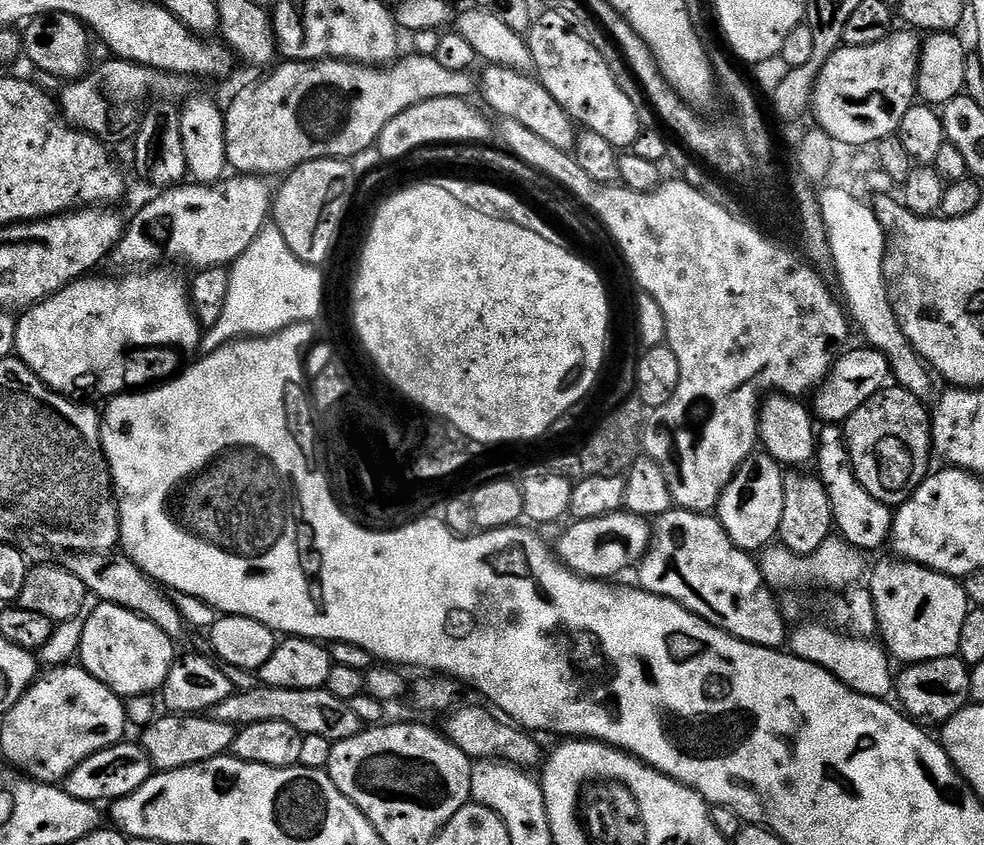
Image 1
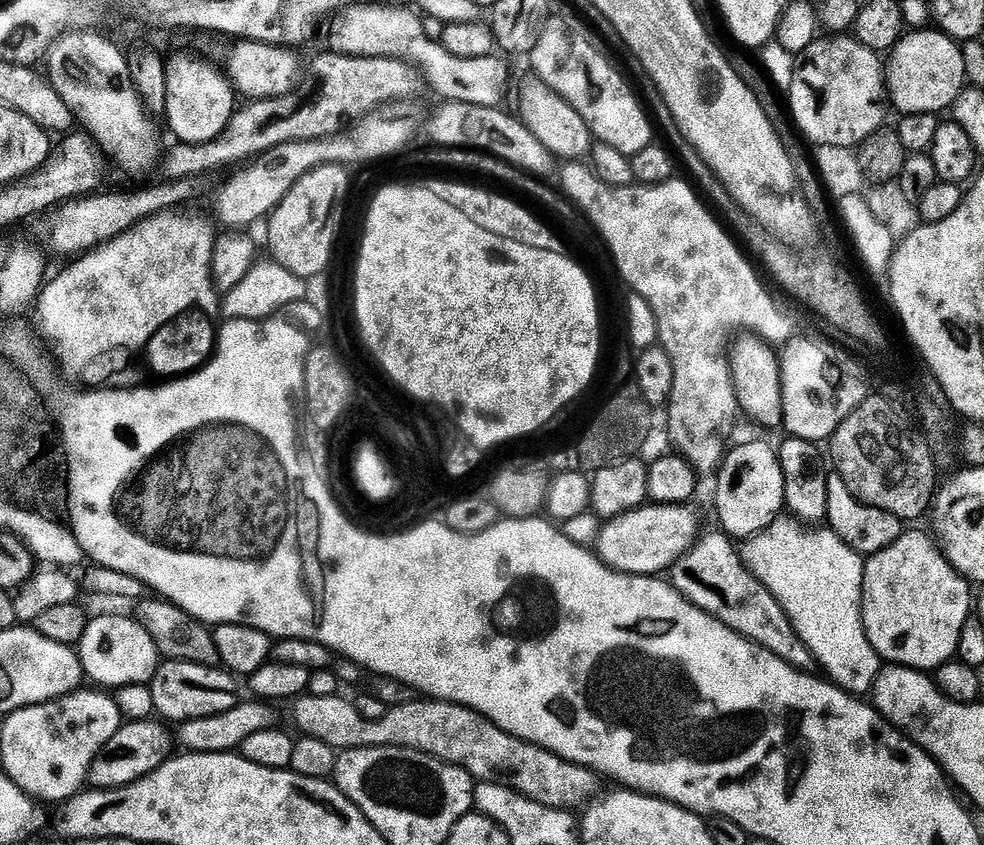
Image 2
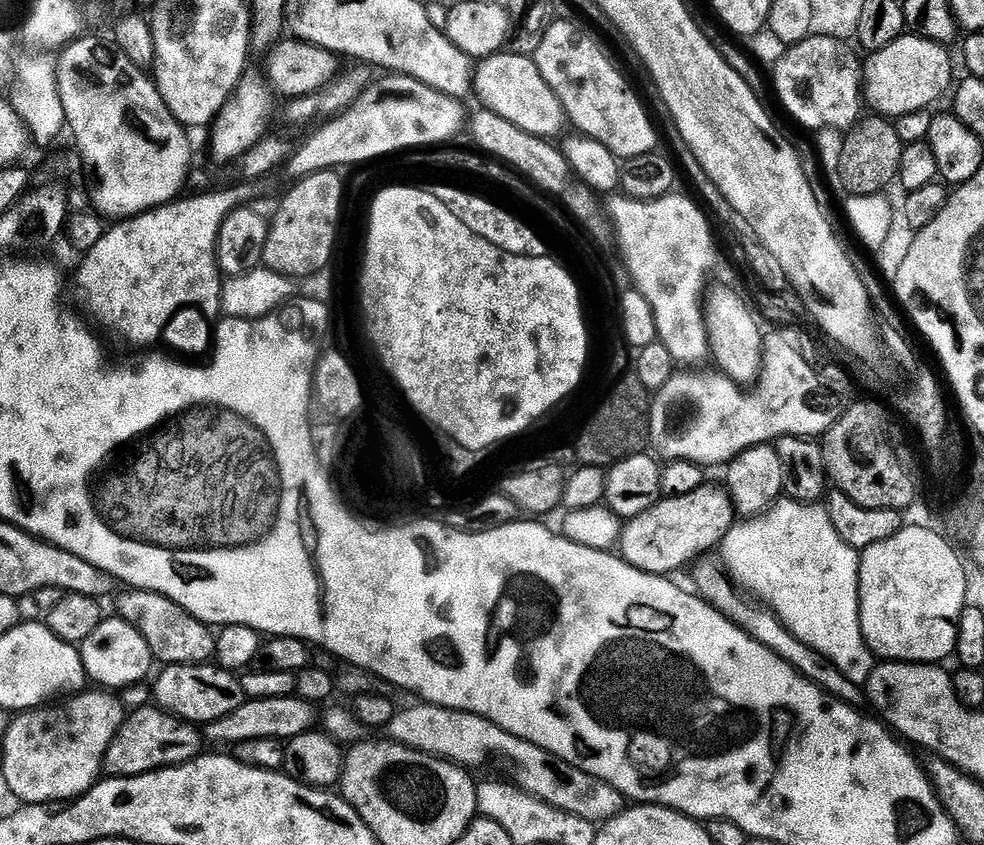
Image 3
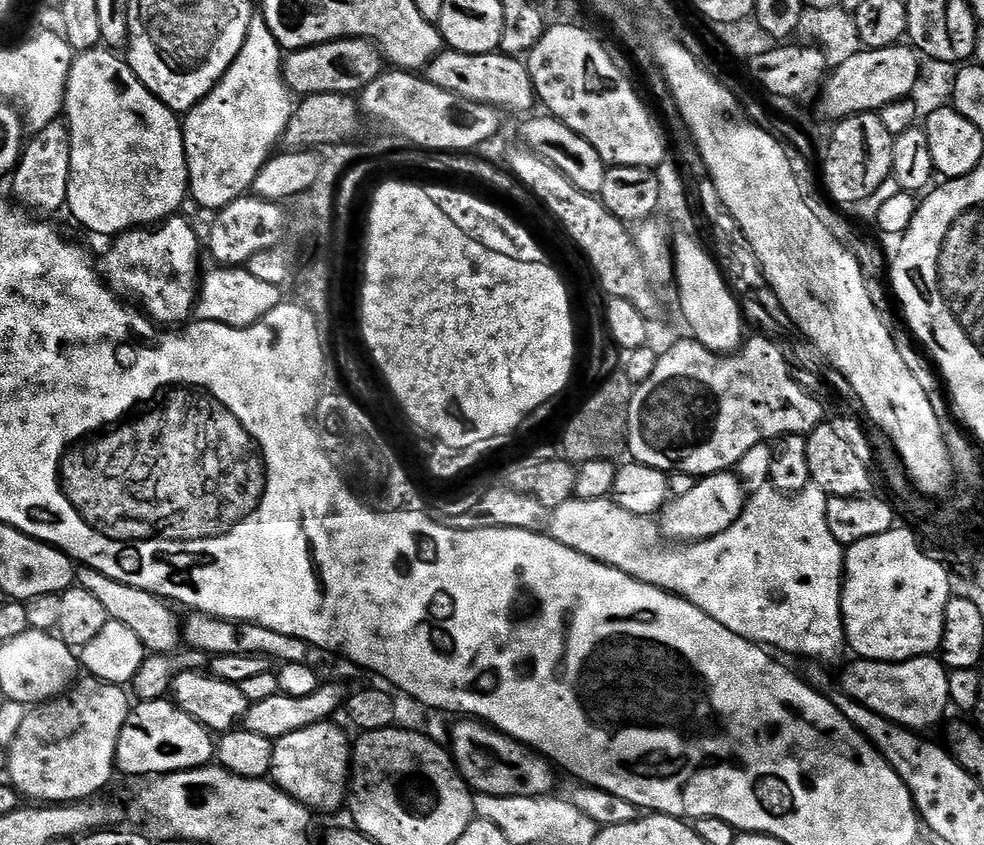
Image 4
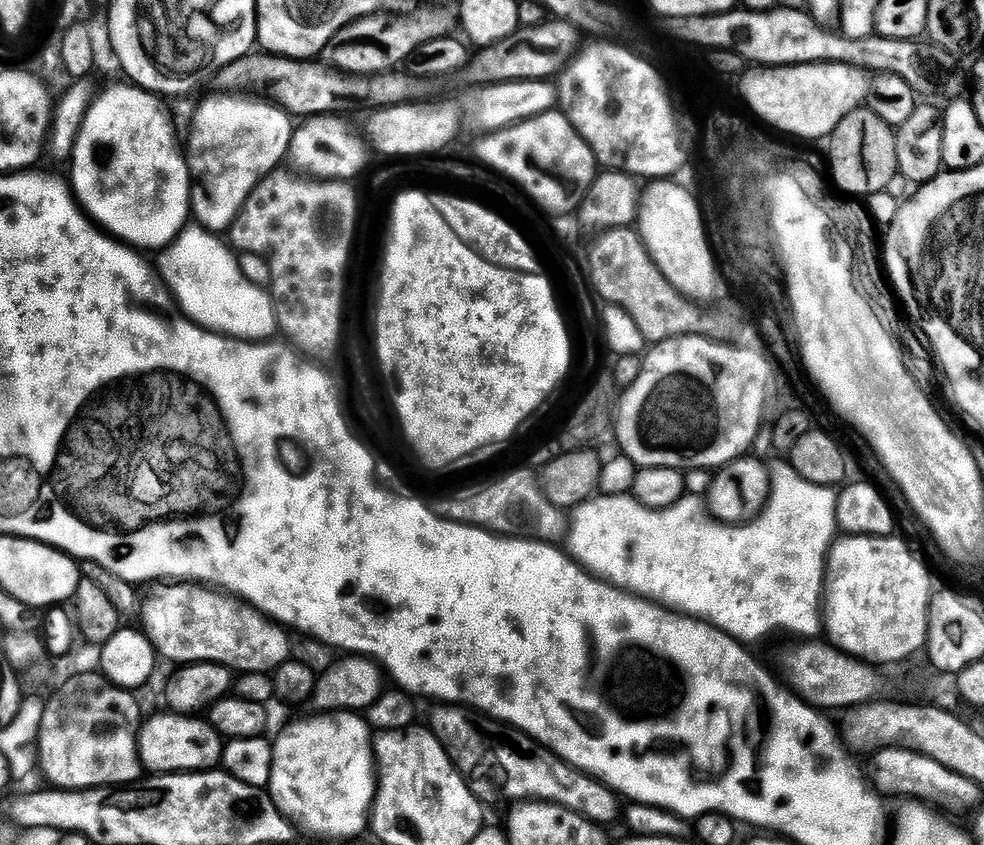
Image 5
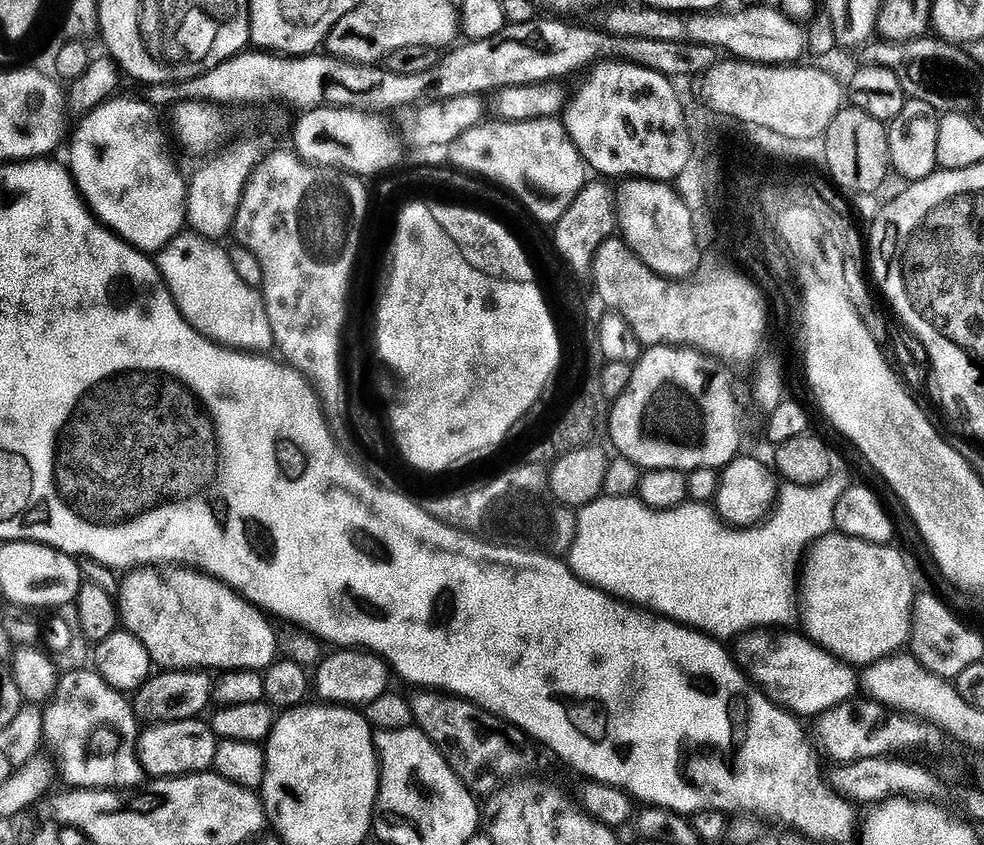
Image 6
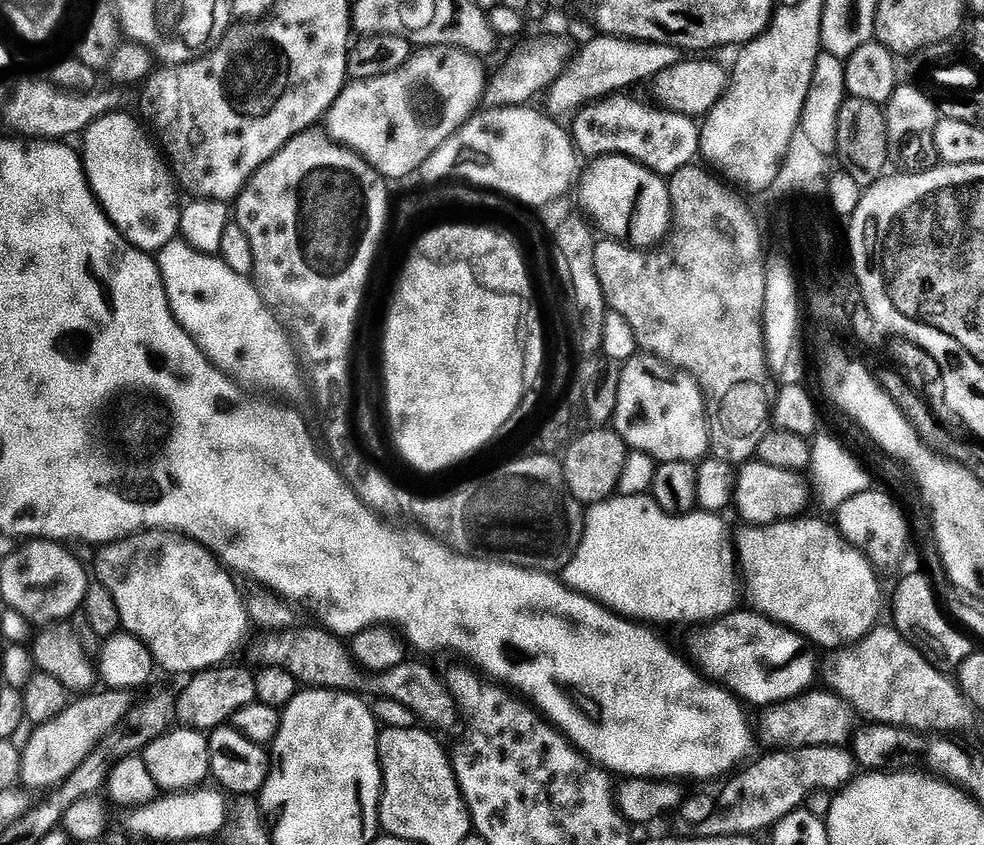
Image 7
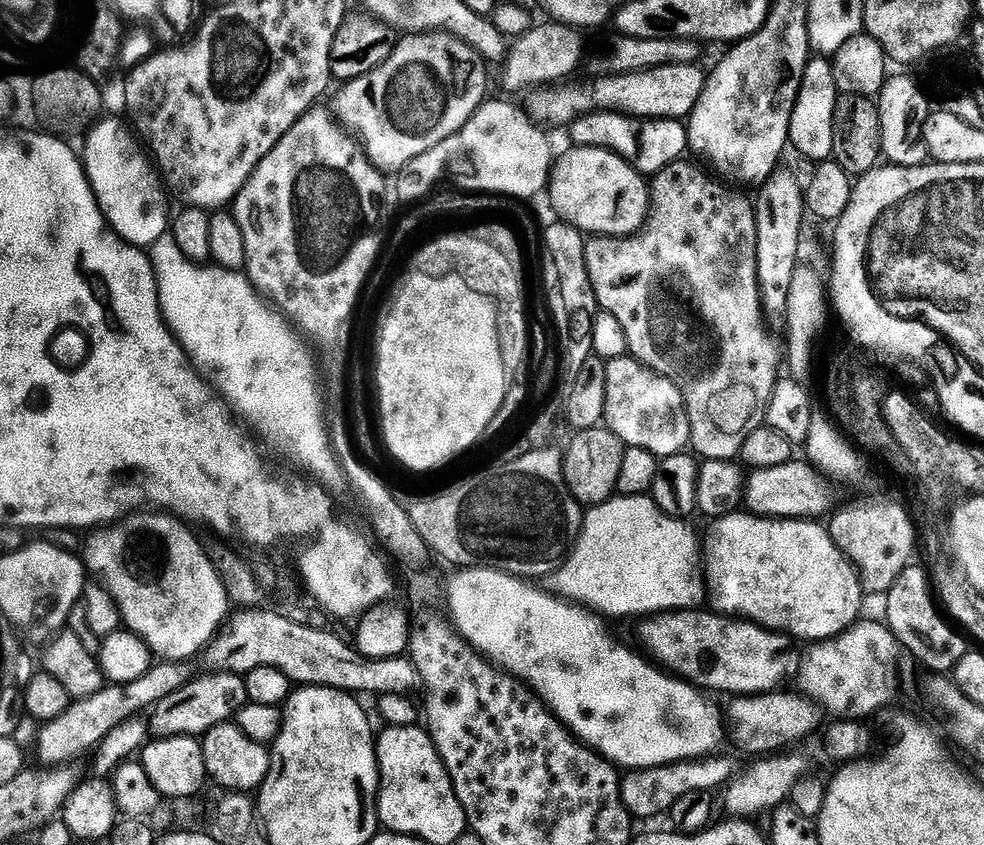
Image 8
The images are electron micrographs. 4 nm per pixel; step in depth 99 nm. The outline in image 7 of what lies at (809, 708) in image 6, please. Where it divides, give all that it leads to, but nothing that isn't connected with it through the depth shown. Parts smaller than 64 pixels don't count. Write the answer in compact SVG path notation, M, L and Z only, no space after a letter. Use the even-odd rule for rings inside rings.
M737 610L728 613L720 620L714 620L707 625L692 640L691 659L698 665L699 671L710 680L725 687L733 696L739 698L745 705L760 704L771 706L781 704L784 700L793 700L795 696L803 696L813 687L816 680L816 652L817 649L805 636L778 624L755 610L743 612Z

